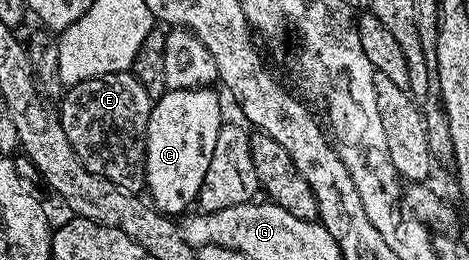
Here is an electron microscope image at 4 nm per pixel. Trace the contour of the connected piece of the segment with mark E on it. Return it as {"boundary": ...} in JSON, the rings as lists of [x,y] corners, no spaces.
{"boundary":[[[131,70],[121,71],[119,75],[103,75],[90,81],[71,84],[59,100],[58,118],[62,129],[68,135],[74,153],[90,173],[117,183],[125,191],[140,193],[144,186],[144,154],[146,153],[146,129],[150,121],[153,99],[146,89],[132,75]]]}

